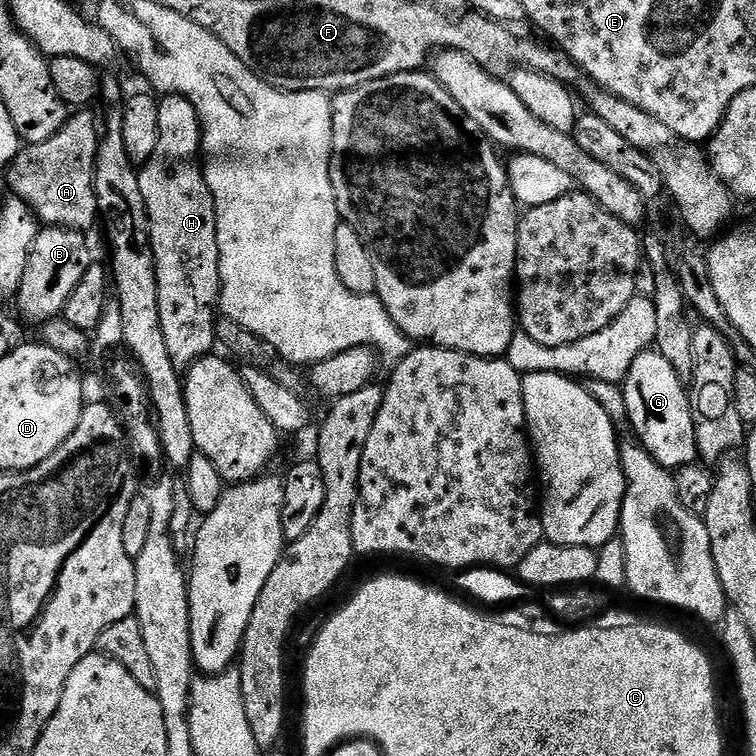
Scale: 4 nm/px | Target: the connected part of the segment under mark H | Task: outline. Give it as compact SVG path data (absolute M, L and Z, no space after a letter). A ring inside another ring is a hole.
M164 94L159 101L158 146L154 146L154 154L150 154L148 161L139 169L140 185L154 250L162 334L174 366L184 374L194 361L213 355L218 344L220 255L216 207L204 177L204 131L198 110L194 110L194 106L181 96Z

